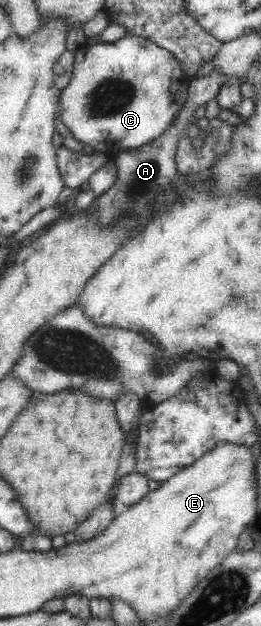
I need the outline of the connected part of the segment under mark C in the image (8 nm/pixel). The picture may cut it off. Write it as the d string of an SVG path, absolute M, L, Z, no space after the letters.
M127 32L116 42L89 41L75 53L74 75L68 87L61 90L57 115L65 134L74 136L84 144L90 144L96 153L113 157L156 140L172 125L186 102L188 88L193 79L184 75L184 70L170 51L148 39Z

